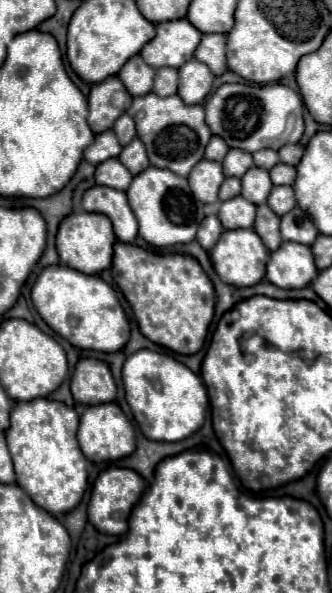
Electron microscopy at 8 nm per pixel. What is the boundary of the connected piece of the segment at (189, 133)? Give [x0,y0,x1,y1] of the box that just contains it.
[126,93,212,177]

